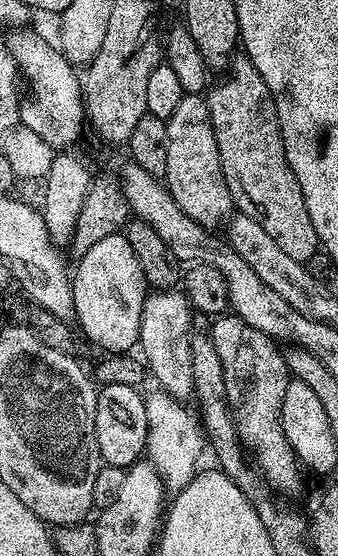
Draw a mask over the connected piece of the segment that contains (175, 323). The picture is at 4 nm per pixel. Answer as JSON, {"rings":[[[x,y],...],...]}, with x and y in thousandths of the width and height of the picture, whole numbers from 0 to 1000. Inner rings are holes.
{"rings":[[[456,522],[435,531],[426,543],[426,558],[414,565],[414,601],[405,624],[420,626],[414,635],[429,660],[447,678],[467,682],[467,691],[488,710],[509,714],[515,721],[544,719],[577,710],[574,680],[568,676],[568,613],[562,595],[574,590],[577,563],[568,559],[562,541],[550,538],[550,527],[536,522]]]}

